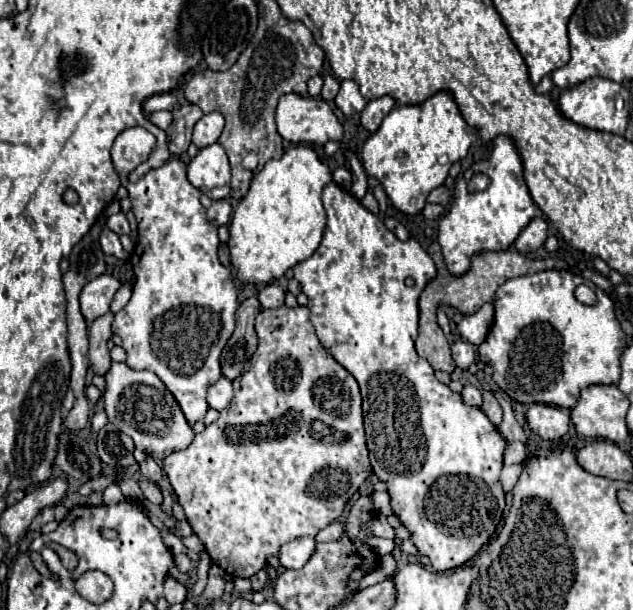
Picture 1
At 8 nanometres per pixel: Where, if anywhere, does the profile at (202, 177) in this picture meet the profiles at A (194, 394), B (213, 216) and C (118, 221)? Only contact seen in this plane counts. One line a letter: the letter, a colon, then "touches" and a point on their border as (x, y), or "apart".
A: touches (190, 181)
B: touches (220, 199)
C: apart

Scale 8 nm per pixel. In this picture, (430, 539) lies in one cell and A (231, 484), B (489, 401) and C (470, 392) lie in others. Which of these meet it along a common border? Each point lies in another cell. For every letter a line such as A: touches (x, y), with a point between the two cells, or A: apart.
A: touches (354, 379)
B: touches (488, 417)
C: touches (467, 403)

